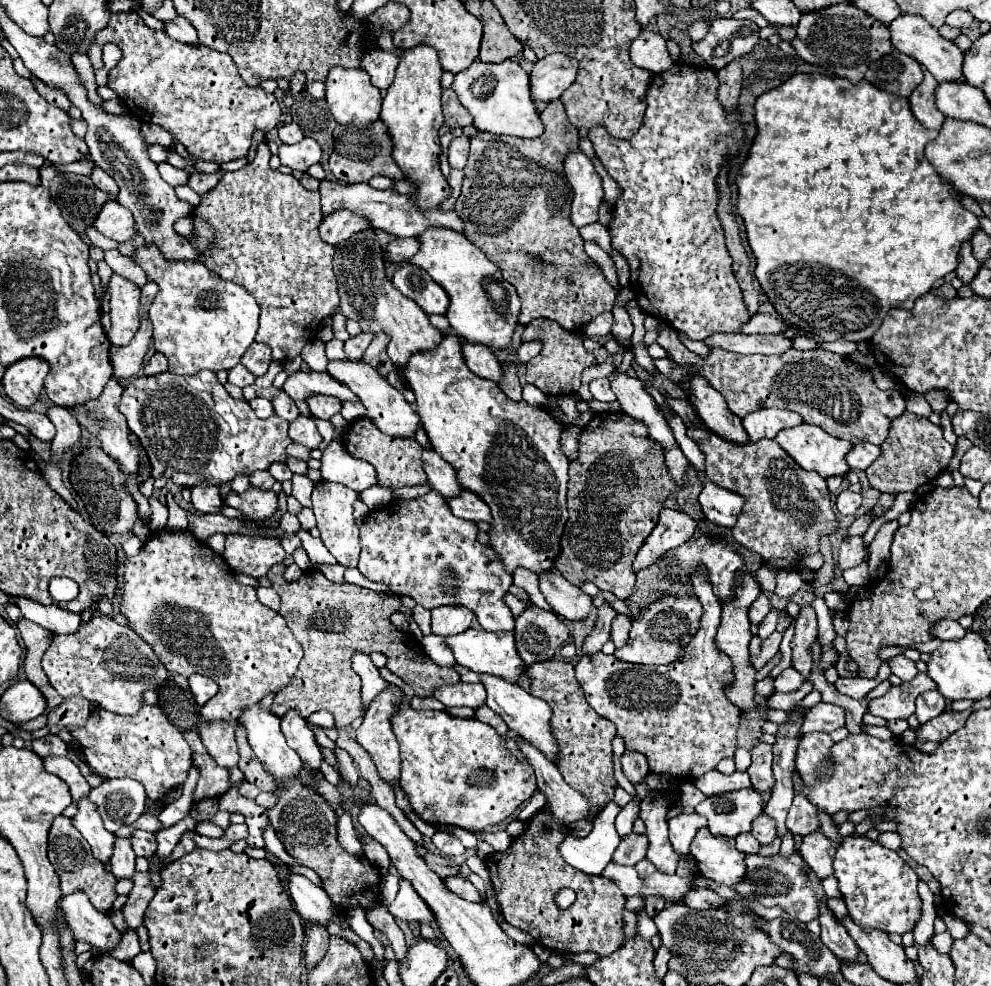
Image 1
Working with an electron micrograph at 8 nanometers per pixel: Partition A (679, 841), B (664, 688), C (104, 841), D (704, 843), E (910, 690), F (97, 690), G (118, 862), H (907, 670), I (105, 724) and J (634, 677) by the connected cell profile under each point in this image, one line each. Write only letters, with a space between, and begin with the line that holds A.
A
B J
C
D
E
F
G
H
I

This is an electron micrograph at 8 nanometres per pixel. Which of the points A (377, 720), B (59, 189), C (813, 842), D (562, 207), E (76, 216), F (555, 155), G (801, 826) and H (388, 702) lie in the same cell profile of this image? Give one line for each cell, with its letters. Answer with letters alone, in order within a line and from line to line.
A H
B E
C
D F
G

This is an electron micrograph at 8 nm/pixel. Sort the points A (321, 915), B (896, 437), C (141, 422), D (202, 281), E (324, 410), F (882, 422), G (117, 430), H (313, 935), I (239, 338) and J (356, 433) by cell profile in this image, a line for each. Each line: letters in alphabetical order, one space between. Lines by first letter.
A
B
C
D I
E
F
G
H
J

